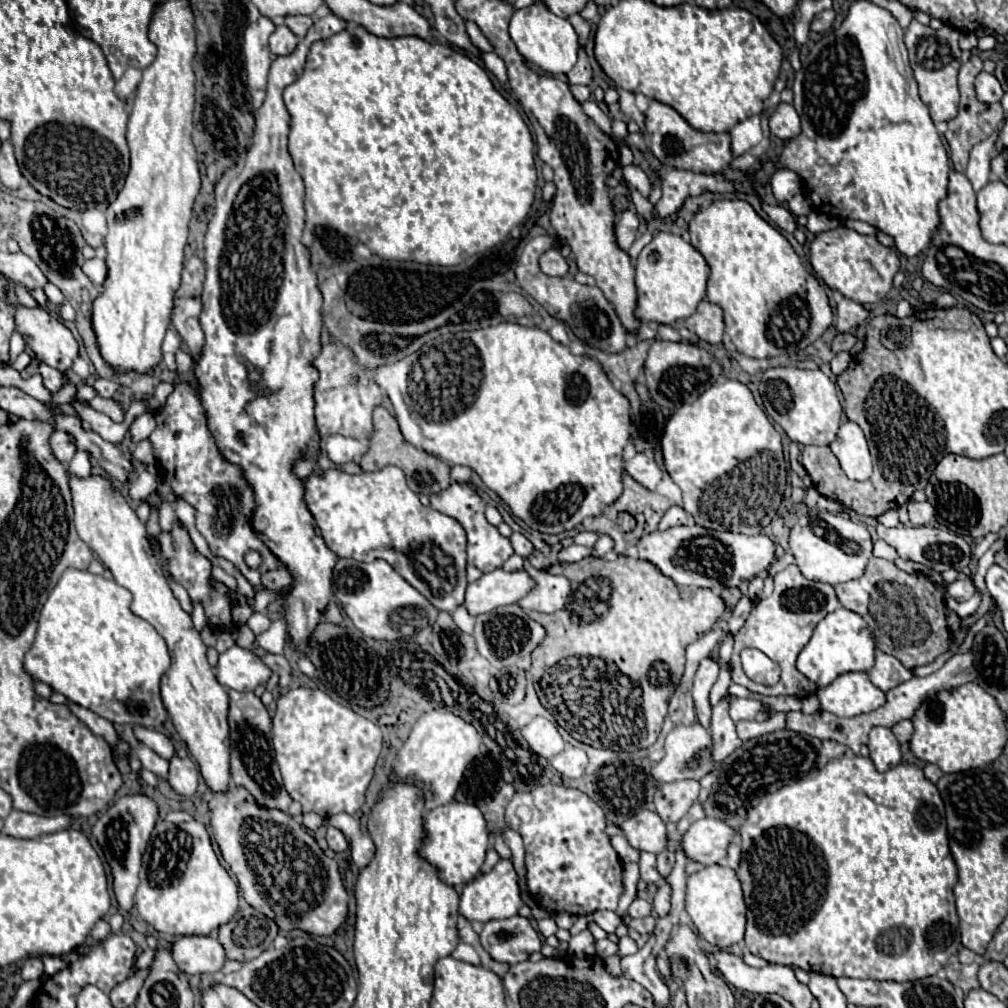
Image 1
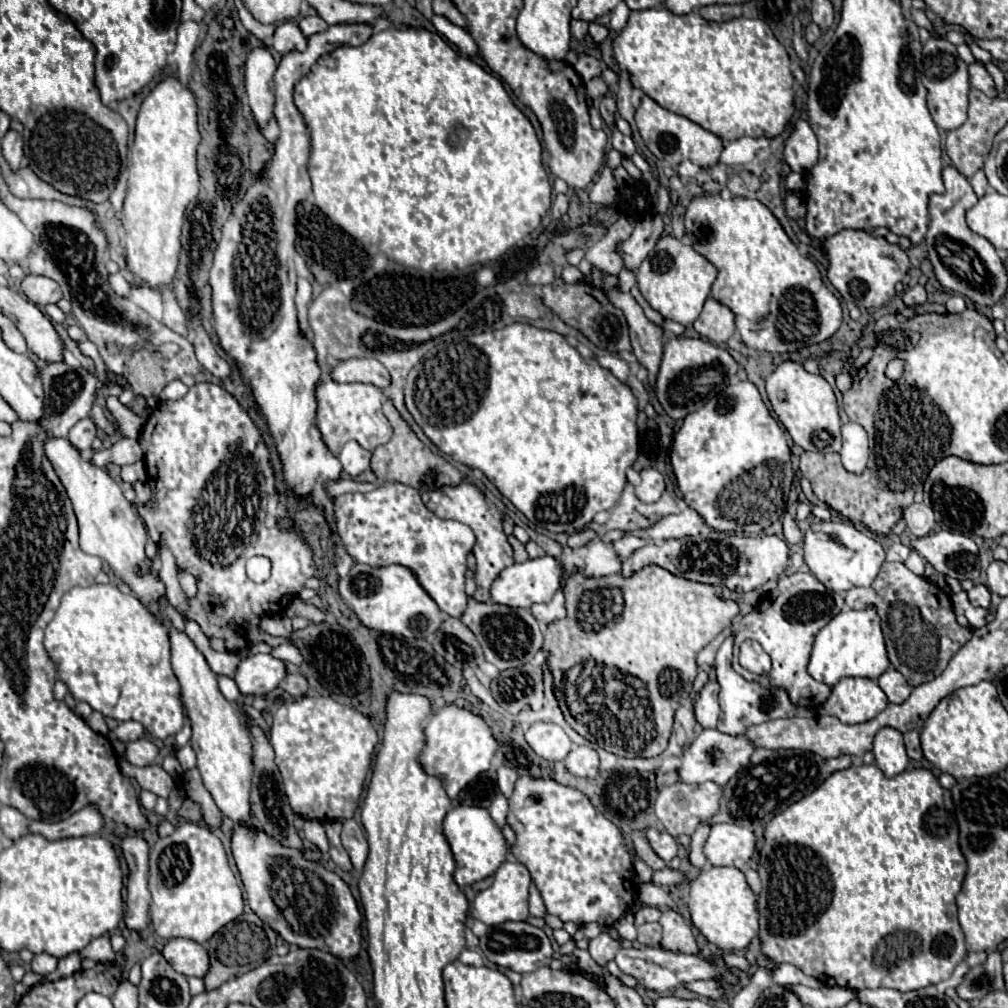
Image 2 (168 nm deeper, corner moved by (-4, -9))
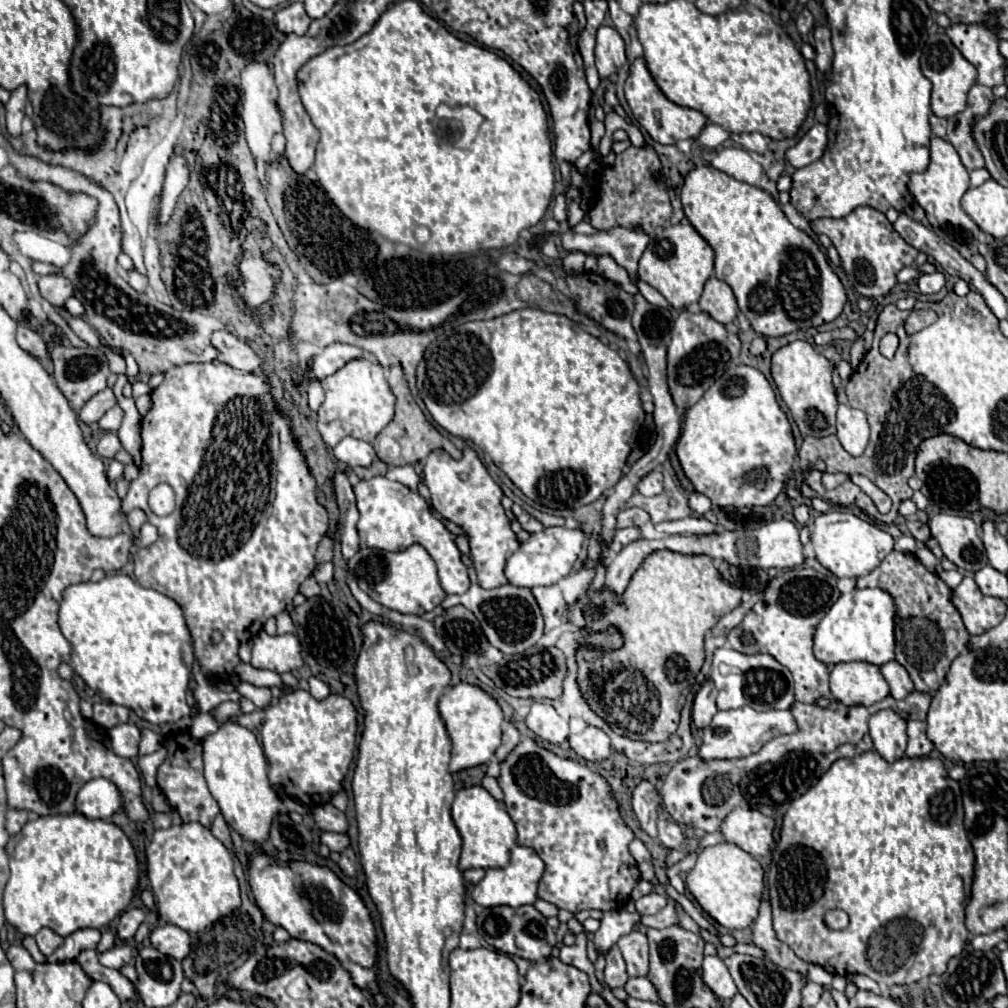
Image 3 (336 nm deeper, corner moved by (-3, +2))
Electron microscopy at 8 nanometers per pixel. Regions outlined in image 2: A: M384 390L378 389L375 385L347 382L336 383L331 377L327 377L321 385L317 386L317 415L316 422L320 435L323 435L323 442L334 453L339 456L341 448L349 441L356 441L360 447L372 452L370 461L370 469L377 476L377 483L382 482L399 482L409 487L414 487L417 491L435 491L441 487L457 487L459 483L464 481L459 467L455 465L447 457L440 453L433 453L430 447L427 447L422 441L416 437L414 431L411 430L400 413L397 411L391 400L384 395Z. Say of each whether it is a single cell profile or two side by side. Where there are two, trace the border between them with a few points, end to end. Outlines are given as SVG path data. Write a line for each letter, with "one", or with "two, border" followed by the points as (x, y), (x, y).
A: two, border (386, 398), (382, 403), (381, 411), (391, 427), (391, 436), (386, 442), (371, 451)

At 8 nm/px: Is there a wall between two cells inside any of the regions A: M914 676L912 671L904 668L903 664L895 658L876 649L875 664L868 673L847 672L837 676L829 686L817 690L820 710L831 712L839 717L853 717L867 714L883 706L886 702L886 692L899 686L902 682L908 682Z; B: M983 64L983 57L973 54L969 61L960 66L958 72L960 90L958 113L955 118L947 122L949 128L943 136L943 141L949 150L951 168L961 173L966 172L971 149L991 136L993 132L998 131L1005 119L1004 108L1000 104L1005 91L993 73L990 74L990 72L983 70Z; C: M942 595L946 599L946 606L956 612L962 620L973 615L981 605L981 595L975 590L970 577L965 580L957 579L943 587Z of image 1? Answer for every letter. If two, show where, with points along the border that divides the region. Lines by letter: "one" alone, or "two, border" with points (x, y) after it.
A: two, border (868, 673), (868, 679), (885, 693)
B: two, border (983, 71), (974, 78), (975, 95), (981, 101), (999, 102)
C: two, border (977, 593), (962, 601), (957, 601), (950, 596), (946, 599)

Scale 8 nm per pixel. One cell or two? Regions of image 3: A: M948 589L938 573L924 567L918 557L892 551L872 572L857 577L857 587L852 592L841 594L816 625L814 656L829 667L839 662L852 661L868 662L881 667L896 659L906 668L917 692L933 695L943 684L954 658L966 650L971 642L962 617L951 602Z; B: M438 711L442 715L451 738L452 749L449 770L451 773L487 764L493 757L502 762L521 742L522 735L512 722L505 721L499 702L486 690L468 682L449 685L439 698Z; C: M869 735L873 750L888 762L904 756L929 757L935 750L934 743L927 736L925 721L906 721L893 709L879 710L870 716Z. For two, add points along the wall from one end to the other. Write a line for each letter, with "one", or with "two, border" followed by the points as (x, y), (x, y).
A: two, border (857, 588), (879, 587), (886, 591), (893, 599), (896, 609), (894, 618), (895, 658)
B: two, border (505, 721), (502, 724), (501, 738), (494, 752), (495, 756)
C: two, border (907, 721), (907, 738), (905, 755)

